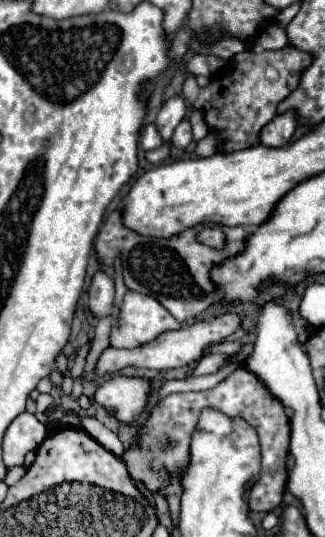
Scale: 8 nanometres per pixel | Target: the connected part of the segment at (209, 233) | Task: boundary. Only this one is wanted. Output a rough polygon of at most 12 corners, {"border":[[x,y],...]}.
{"border":[[204,228],[198,234],[202,244],[220,248],[224,234],[220,228]]}

